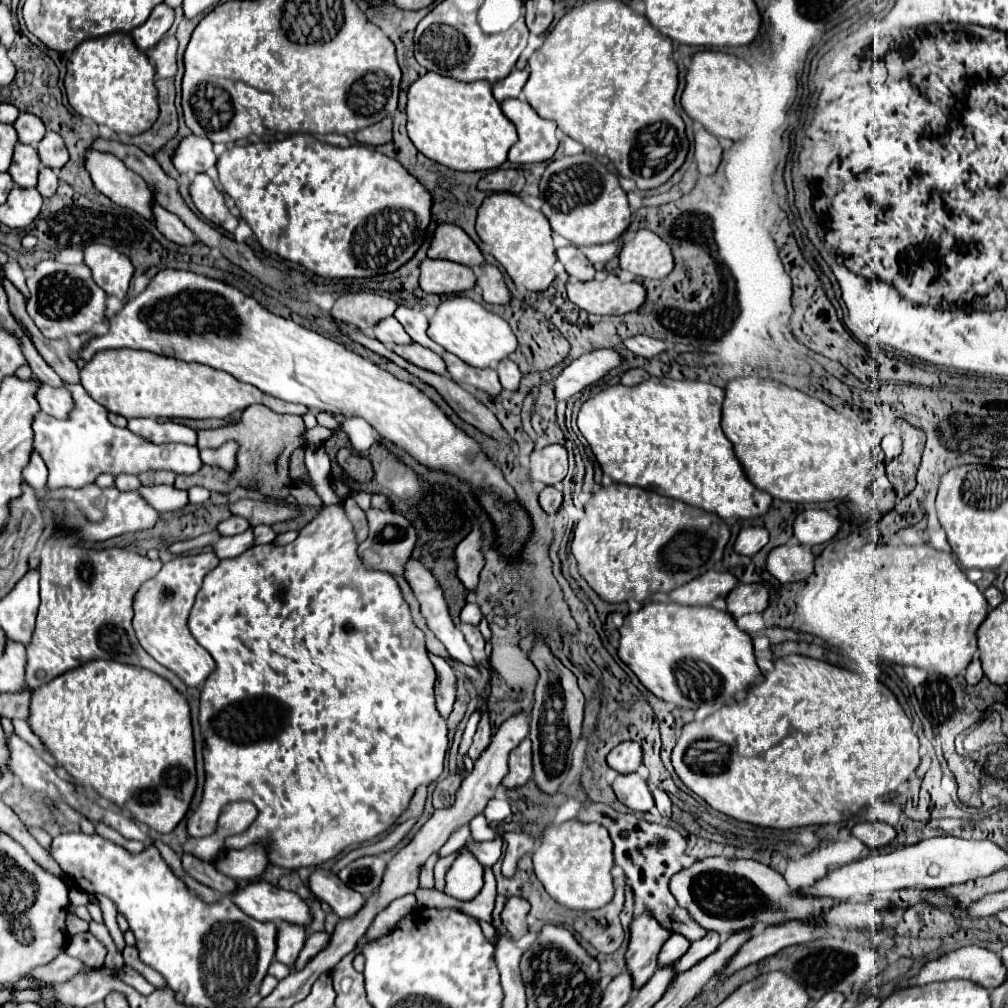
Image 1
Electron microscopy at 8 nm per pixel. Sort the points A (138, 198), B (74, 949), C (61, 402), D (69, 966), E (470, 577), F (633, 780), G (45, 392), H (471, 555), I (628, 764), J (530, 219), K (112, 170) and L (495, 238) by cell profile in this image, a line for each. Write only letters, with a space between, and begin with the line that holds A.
A K
B
C G
D
E H
F
I
J L

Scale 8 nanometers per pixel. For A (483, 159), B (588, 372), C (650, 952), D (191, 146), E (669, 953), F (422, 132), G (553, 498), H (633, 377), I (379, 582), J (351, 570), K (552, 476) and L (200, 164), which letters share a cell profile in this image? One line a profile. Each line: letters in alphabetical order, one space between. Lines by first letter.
A F
B
C
D L
E
G
H
I J
K

